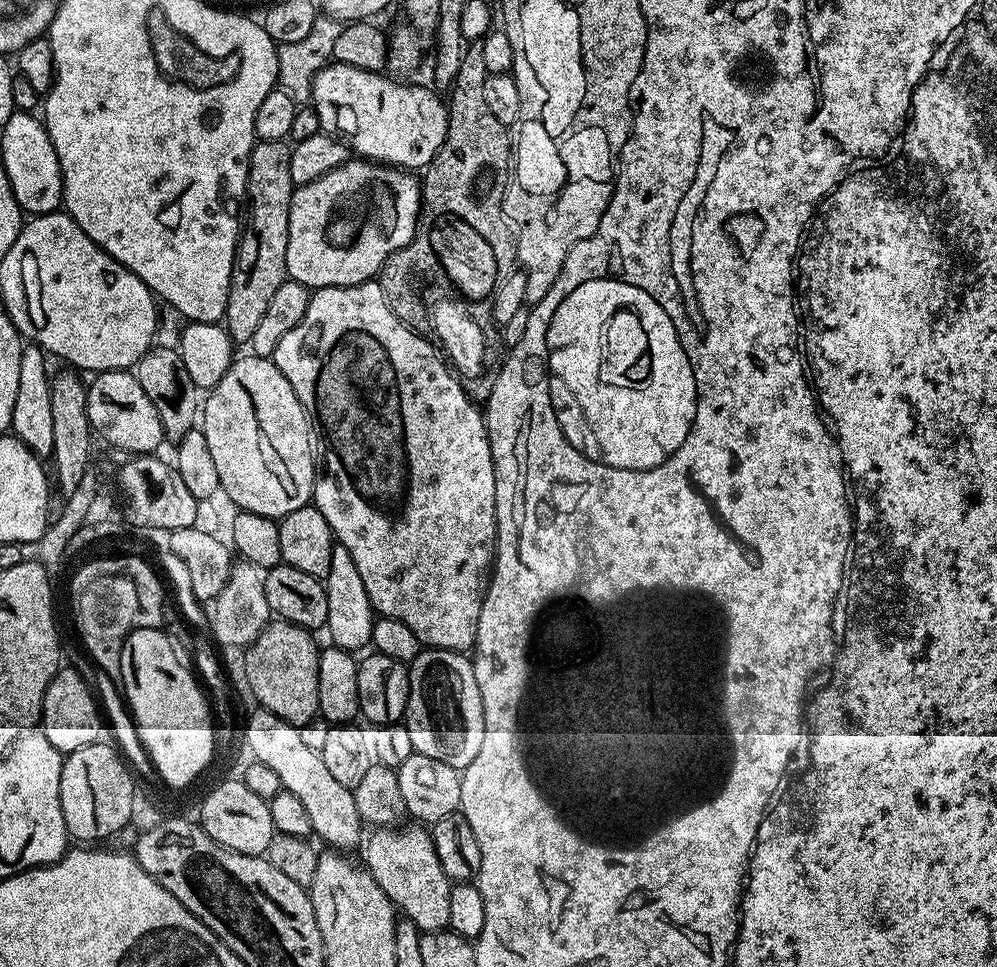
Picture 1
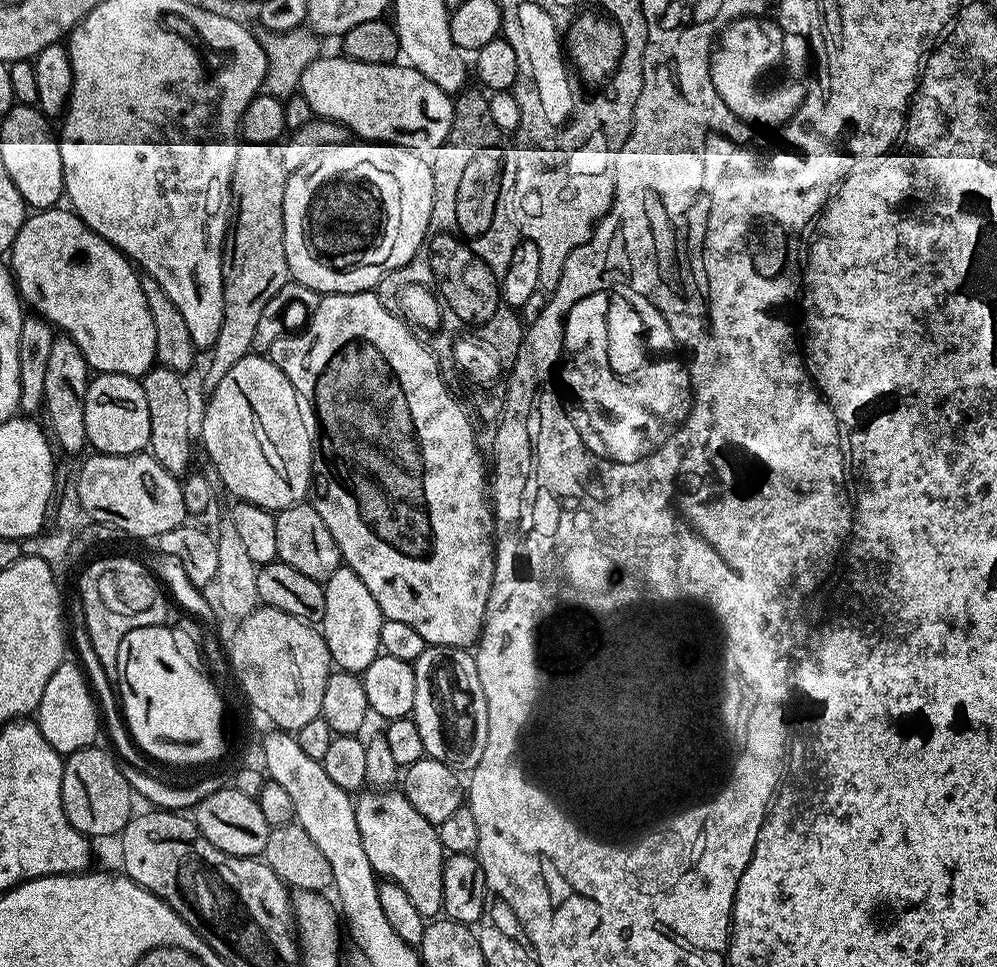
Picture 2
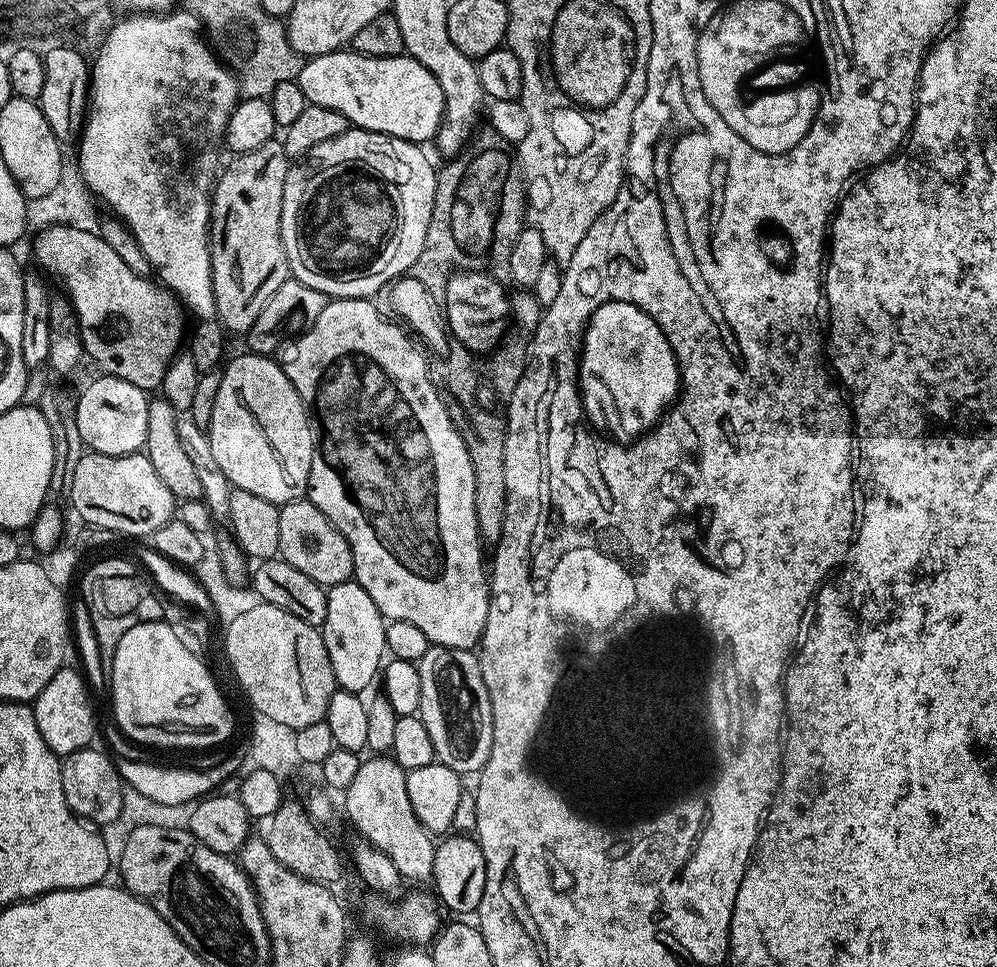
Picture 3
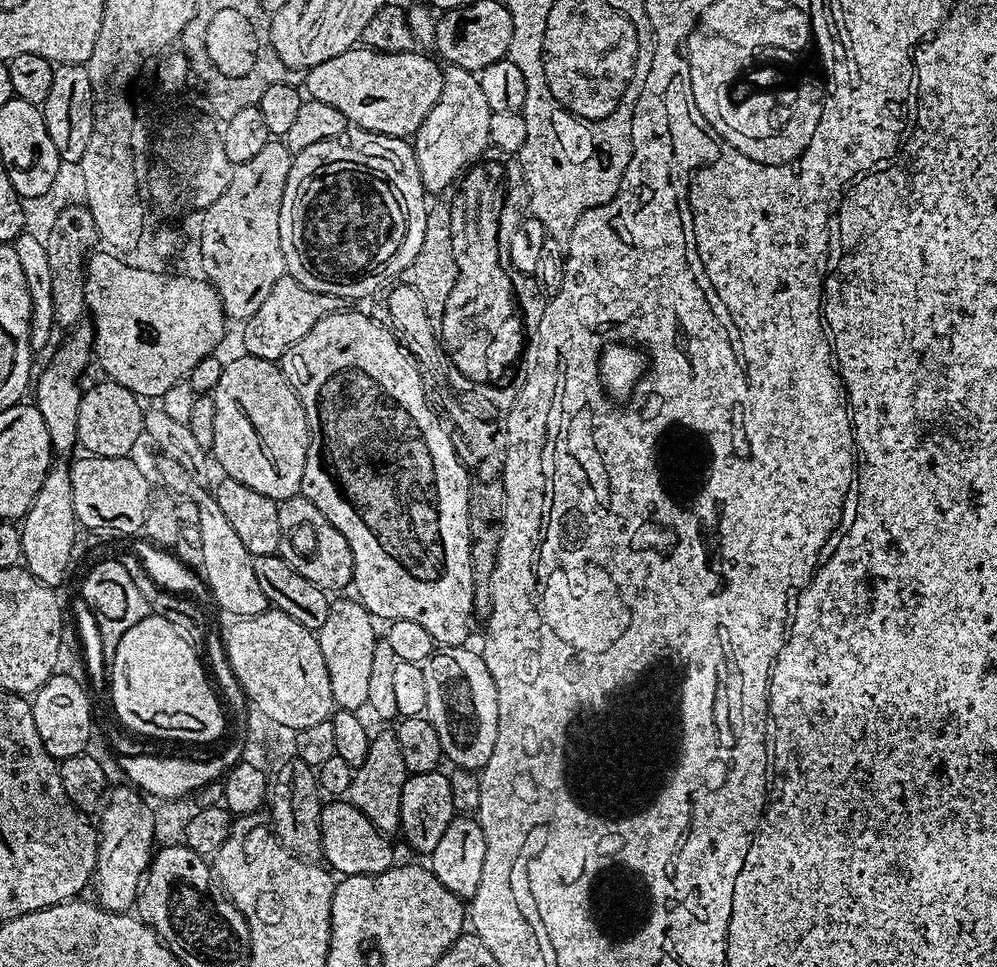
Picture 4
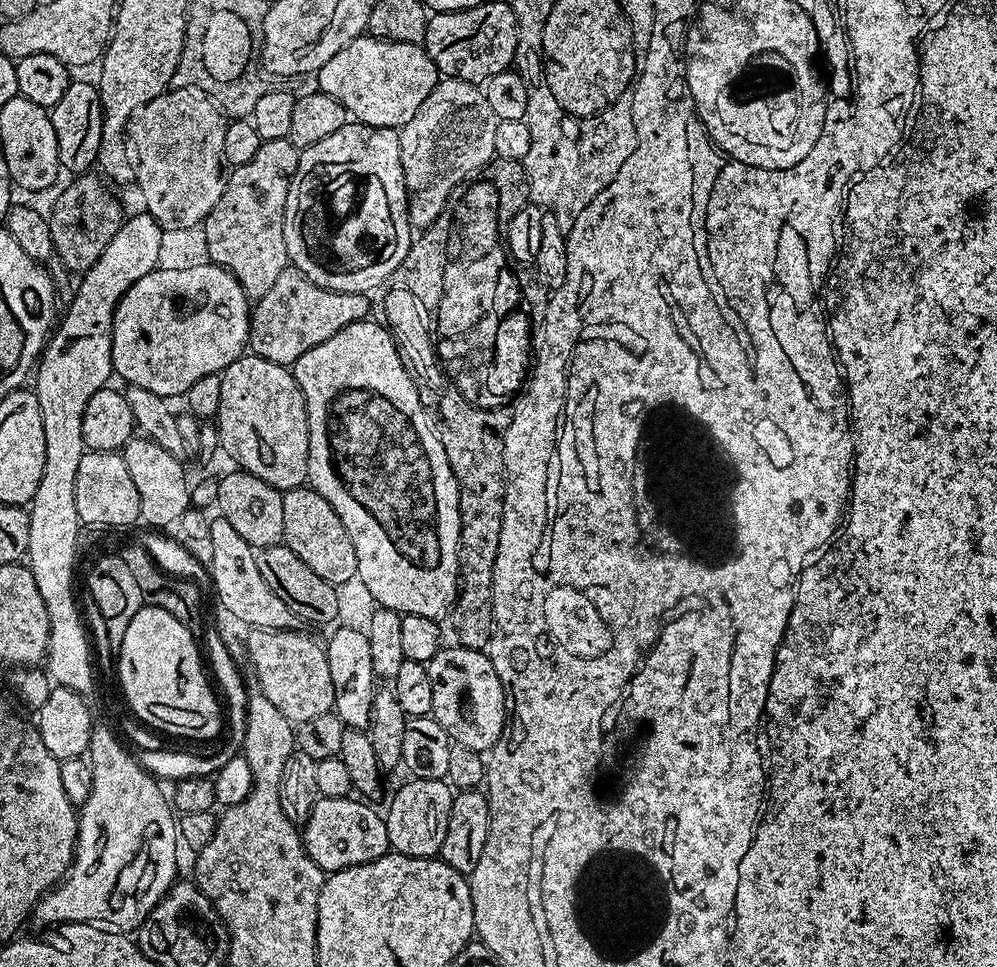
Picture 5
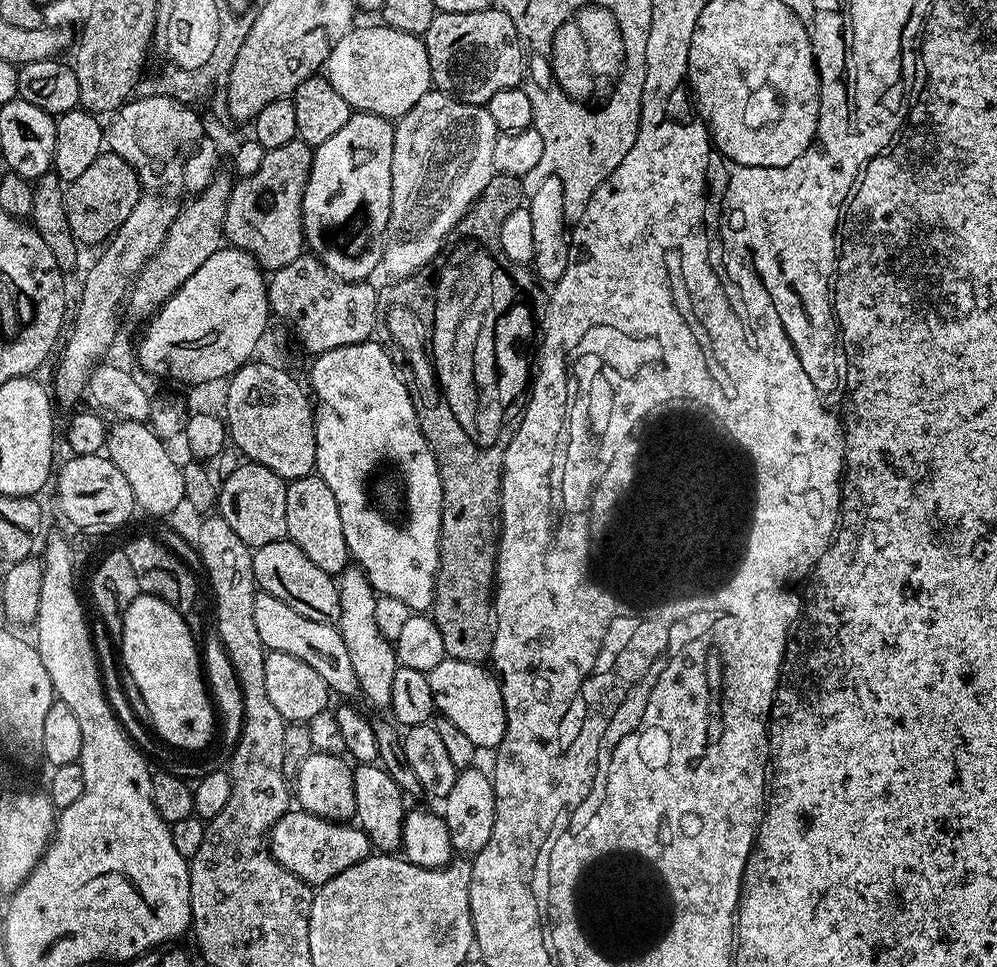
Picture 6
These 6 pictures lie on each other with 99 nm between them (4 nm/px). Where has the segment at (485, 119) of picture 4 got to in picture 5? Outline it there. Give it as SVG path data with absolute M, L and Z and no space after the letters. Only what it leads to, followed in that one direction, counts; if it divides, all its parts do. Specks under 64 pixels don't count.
M437 79L436 89L428 95L426 102L422 102L422 106L418 106L418 114L414 114L414 118L410 118L410 122L406 122L403 128L399 129L404 185L408 187L408 210L413 217L425 216L425 221L428 222L438 219L449 207L448 199L451 198L452 191L467 176L475 177L492 163L496 156L494 130L497 123L483 87L467 84L465 80Z

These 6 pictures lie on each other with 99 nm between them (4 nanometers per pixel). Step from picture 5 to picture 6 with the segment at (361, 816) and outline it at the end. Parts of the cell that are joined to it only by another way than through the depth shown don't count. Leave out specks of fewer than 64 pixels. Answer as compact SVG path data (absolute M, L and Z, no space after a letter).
M290 810L285 816L278 818L270 833L270 847L274 859L282 866L286 866L290 874L298 874L298 878L313 886L330 882L330 878L342 874L342 870L350 870L350 866L362 862L374 852L367 834L355 823L329 820L327 816L316 816L303 810Z

